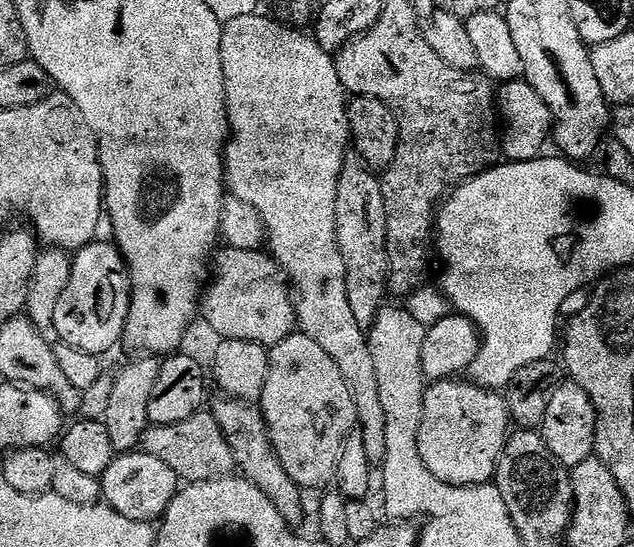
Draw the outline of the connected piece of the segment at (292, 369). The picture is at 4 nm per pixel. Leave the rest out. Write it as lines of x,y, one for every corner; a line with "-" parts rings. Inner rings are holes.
295,332
269,347
270,367
268,380
264,384
264,392
260,399
260,409
266,418
266,427
274,445
280,464
284,464
284,472
292,476
292,480
303,491
318,490
322,492
326,486
338,477
338,465
344,444
348,436
355,433
358,424
358,409
354,403
352,392
340,372
336,368
336,360
316,344
308,335

